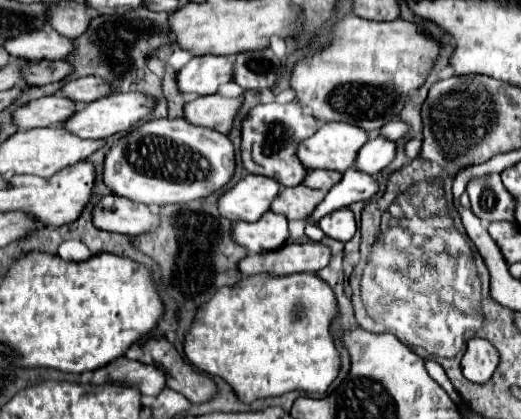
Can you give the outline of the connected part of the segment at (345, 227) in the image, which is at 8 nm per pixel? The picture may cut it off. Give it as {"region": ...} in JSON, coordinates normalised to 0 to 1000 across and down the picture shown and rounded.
{"region":[[[655,499],[655,504],[639,504],[631,513],[624,513],[612,532],[612,547],[635,566],[635,570],[647,570],[647,575],[658,575],[666,580],[678,561],[681,561],[681,523],[678,523],[678,508],[670,499]]]}

